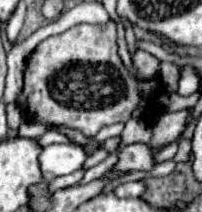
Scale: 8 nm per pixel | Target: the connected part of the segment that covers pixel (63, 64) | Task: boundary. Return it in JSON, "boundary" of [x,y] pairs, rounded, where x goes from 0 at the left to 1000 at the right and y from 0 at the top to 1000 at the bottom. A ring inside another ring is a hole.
{"boundary":[[[535,99],[525,118],[366,118],[297,165],[257,165],[218,184],[139,269],[129,335],[119,335],[119,420],[89,458],[89,495],[149,552],[178,552],[208,580],[267,590],[337,590],[406,618],[426,646],[465,646],[505,599],[554,580],[614,580],[653,552],[653,524],[693,505],[703,448],[733,448],[733,524],[752,542],[792,542],[812,514],[762,476],[743,495],[752,448],[792,439],[792,278],[733,241],[673,231],[653,250],[653,297],[673,316],[673,363],[634,344],[574,203],[574,99]]]}

